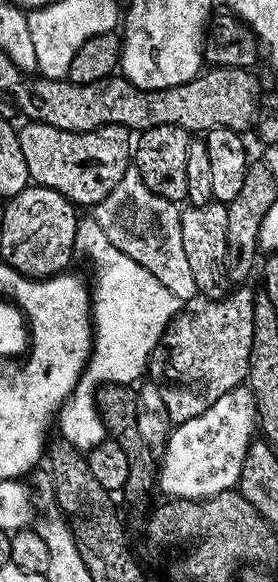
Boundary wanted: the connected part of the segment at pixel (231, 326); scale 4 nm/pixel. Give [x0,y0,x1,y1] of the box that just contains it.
[146,284,256,423]

